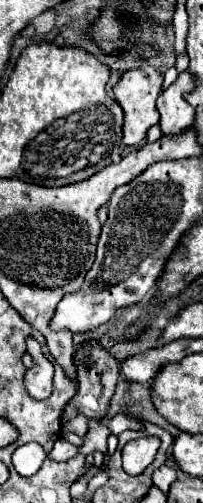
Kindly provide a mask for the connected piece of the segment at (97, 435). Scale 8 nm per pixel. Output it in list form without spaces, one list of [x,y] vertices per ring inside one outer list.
[[[91,421],[91,429],[89,433],[85,435],[83,439],[83,445],[79,447],[79,453],[81,455],[93,455],[95,451],[101,451],[101,453],[107,453],[107,437],[111,435],[111,431],[107,429],[105,423],[99,423],[99,421]]]

